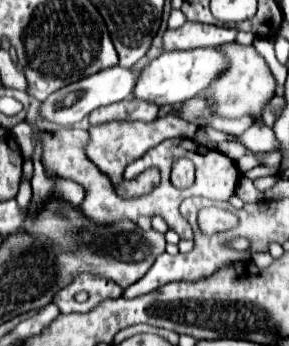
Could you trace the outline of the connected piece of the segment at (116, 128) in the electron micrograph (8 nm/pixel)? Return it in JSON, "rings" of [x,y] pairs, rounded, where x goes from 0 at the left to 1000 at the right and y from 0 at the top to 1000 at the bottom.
{"rings":[[[585,329],[564,341],[536,341],[529,353],[488,353],[488,347],[384,347],[343,364],[315,364],[308,370],[308,405],[294,416],[294,445],[301,457],[329,474],[356,500],[377,509],[388,526],[405,538],[405,555],[433,572],[453,566],[488,566],[502,555],[516,555],[543,526],[550,526],[550,497],[509,491],[488,509],[436,520],[426,512],[426,497],[439,474],[453,474],[460,462],[488,457],[516,428],[557,416],[557,405],[578,399],[661,399],[668,382],[682,370],[668,370],[668,358],[640,358],[640,347]]]}

